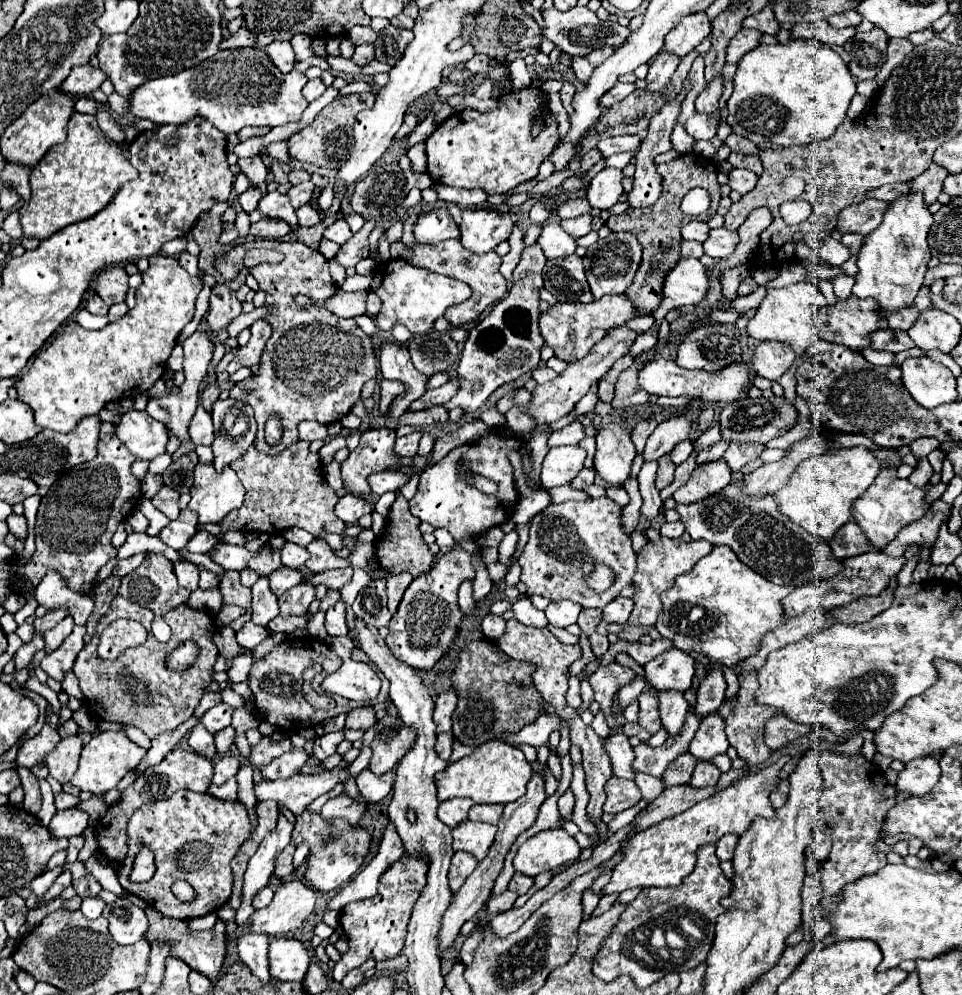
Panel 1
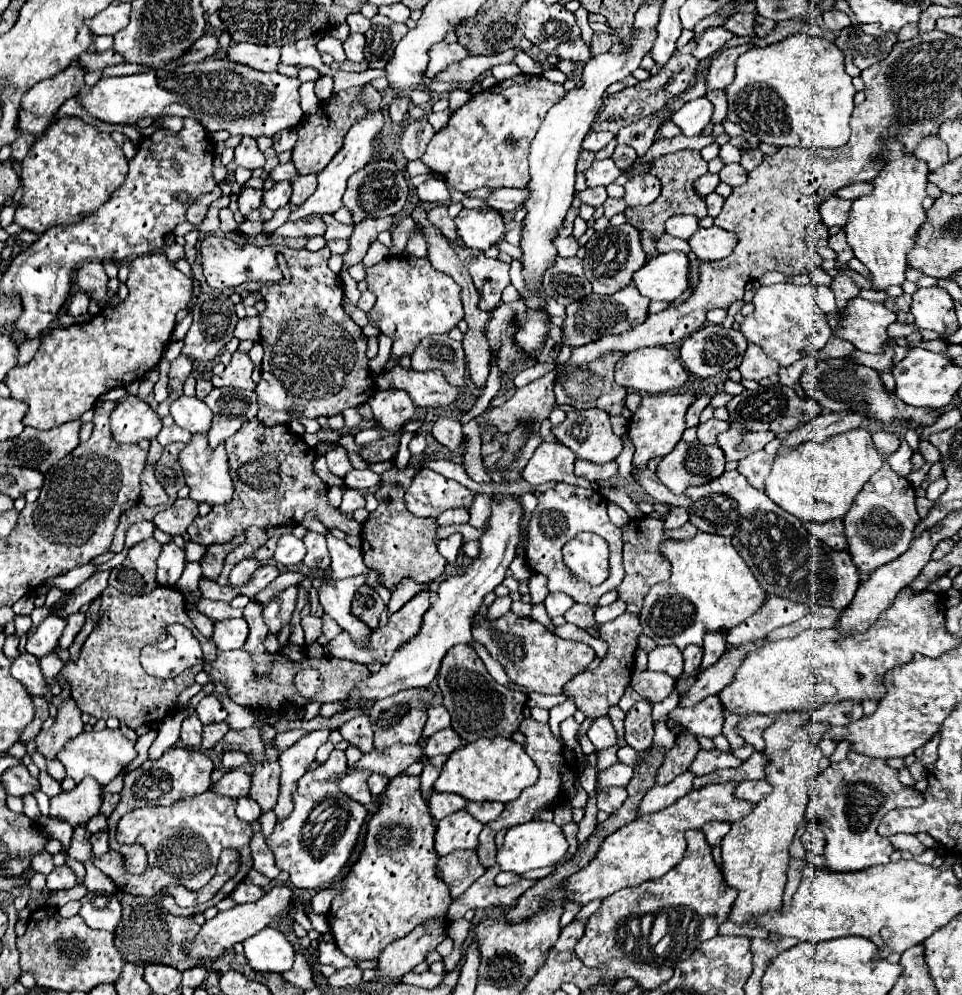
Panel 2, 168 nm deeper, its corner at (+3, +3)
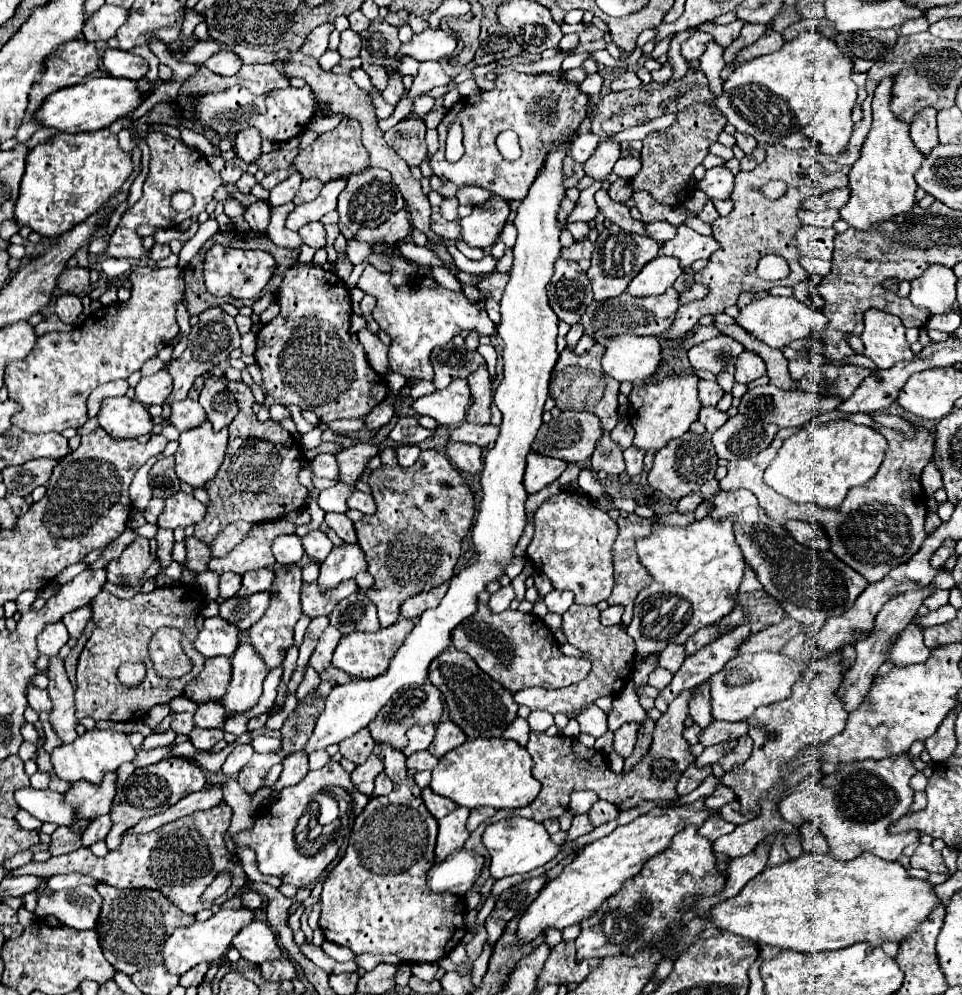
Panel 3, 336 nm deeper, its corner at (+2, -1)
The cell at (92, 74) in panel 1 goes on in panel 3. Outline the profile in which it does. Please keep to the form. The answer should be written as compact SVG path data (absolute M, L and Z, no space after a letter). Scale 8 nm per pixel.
M108 48L104 52L104 66L110 76L114 78L128 78L128 80L140 80L148 72L148 62L136 54L122 52L116 48Z

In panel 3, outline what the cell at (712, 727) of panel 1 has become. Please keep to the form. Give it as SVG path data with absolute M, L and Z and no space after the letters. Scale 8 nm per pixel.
M704 682L700 684L692 698L690 698L690 716L694 718L694 722L700 726L700 728L706 728L706 724L710 724L710 684Z

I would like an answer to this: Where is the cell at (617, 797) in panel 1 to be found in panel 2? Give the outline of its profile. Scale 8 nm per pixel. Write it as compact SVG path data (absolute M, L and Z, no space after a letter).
M611 786L611 788L603 788L599 798L597 798L597 806L599 810L605 810L607 814L613 814L621 808L621 804L627 798L627 790L623 786Z

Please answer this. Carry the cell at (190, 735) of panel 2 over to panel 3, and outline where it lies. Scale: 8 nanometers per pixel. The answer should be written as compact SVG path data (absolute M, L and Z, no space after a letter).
M182 712L182 714L172 716L172 730L176 734L190 734L190 728L194 728L192 712Z

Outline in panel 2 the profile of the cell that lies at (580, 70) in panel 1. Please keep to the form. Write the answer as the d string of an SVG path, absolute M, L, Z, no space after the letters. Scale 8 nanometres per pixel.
M575 40L575 42L565 42L561 44L555 54L559 58L565 58L565 60L571 60L571 62L581 62L581 64L587 64L591 60L591 54L589 54L589 46L583 42L583 40Z

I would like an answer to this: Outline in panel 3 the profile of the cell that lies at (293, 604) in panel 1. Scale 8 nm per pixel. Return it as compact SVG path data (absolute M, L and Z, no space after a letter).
M280 566L274 576L274 584L270 588L270 606L264 612L264 616L250 628L248 642L254 646L254 650L264 660L268 672L272 668L278 668L286 656L286 650L294 644L294 626L302 616L300 608L300 588L302 588L302 566Z

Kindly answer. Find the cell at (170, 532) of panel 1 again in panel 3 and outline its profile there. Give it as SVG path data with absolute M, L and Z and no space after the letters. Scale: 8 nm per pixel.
M176 492L174 496L164 500L164 510L158 516L158 526L162 528L186 528L192 526L196 522L200 522L206 514L206 506L202 502L198 502L194 496L184 494L184 492Z

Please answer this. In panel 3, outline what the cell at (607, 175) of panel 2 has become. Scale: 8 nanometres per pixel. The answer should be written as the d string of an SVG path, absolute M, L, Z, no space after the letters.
M612 136L602 138L594 150L594 154L584 162L584 172L592 176L594 180L604 180L612 168L614 162L620 158L620 144L612 140Z

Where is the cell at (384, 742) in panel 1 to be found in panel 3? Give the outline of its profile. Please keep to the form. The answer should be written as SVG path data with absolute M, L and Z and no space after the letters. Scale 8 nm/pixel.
M426 682L422 686L396 692L388 700L388 704L378 712L378 716L370 722L368 730L376 742L386 742L398 750L404 750L408 744L408 738L406 738L408 728L412 728L414 724L436 724L440 722L440 718L442 718L442 694L434 684Z

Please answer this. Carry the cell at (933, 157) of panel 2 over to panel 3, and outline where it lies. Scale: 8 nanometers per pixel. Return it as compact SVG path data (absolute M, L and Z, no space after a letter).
M926 106L916 112L914 122L910 126L910 136L920 148L924 156L930 154L930 150L938 144L938 134L936 134L936 110L932 106Z

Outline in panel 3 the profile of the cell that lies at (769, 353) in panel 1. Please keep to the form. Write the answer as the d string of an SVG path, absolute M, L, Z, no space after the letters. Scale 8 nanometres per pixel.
M742 352L738 360L734 362L734 380L748 384L760 376L766 374L766 364L762 364L760 356L754 356L754 352Z

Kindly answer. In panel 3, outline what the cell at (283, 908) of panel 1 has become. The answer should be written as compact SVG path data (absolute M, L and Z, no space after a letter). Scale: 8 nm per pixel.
M240 908L240 910L220 910L218 914L210 916L204 922L194 922L190 926L182 926L176 928L168 940L164 942L162 948L162 960L164 960L164 968L170 974L178 974L182 976L184 972L188 972L190 968L194 968L200 962L216 962L222 956L226 956L232 938L238 934L238 928L250 924L250 920L254 918L254 912L248 908Z

